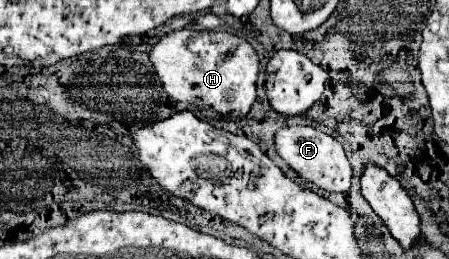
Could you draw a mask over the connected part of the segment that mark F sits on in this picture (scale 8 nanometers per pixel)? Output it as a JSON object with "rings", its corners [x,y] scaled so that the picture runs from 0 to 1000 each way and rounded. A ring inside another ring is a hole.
{"rings":[[[633,486],[615,517],[615,579],[633,610],[633,625],[659,656],[682,695],[699,703],[708,726],[731,741],[771,741],[784,718],[784,641],[766,595],[762,556],[695,486]]]}

